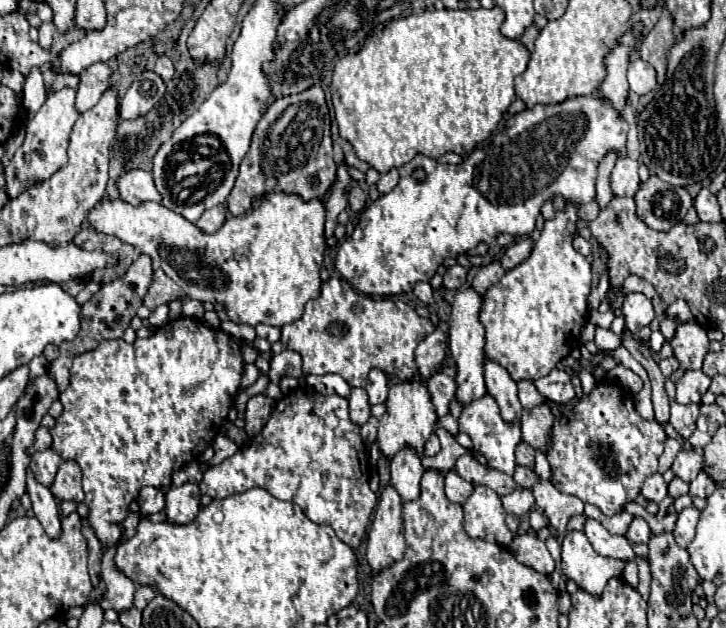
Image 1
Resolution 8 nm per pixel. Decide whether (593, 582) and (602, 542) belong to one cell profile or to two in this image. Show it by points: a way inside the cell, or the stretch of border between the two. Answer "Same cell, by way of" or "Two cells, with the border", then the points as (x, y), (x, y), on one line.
Two cells, with the border (583, 530), (583, 533), (589, 538), (593, 549), (599, 555), (620, 559), (625, 562)

